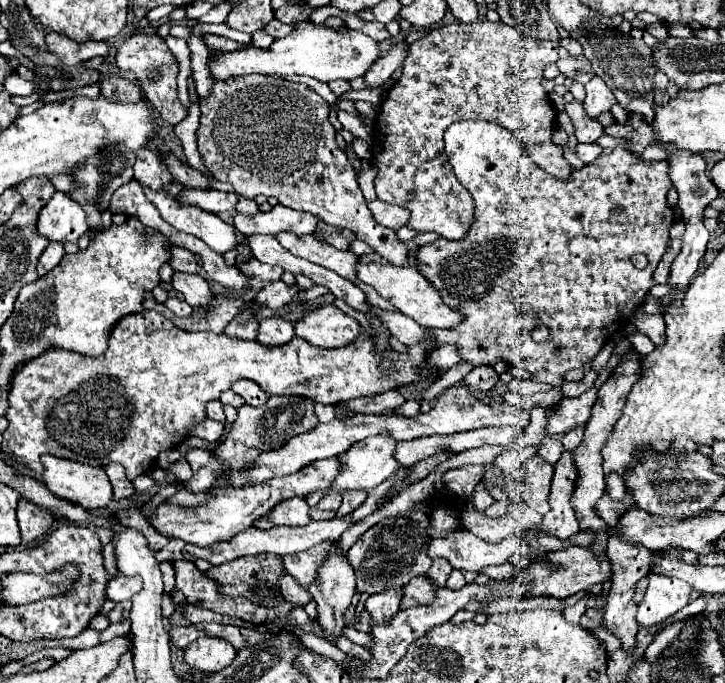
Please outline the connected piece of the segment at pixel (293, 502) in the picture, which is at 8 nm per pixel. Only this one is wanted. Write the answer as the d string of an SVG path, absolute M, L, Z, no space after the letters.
M290 498L280 502L266 518L254 522L256 528L272 528L272 526L306 526L310 522L310 508L302 498Z

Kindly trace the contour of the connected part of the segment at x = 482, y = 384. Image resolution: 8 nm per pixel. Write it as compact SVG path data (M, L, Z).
M476 366L464 382L474 390L490 390L498 382L498 372L492 366Z

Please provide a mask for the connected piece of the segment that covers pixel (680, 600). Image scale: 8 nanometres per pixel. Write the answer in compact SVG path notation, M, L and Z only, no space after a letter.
M652 572L648 576L648 588L644 592L644 598L638 604L638 624L652 626L664 622L666 618L680 612L688 604L690 592L692 588L686 586L686 582Z

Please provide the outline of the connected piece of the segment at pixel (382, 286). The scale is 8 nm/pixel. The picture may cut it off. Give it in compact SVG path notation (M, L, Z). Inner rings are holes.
M358 264L358 278L370 286L374 286L378 290L378 294L390 302L394 302L394 306L398 306L398 310L406 316L410 316L412 320L416 320L418 324L426 326L426 328L444 328L444 330L452 330L456 328L462 320L464 314L460 314L458 310L446 306L442 302L442 296L438 292L438 288L424 278L414 266L410 268L400 268L400 266L392 266L392 264Z

